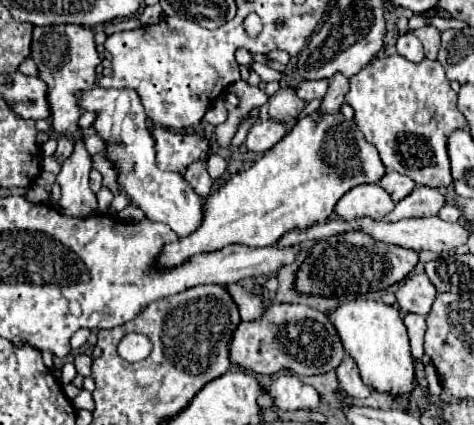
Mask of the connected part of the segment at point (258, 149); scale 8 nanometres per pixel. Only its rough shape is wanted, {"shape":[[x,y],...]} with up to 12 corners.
{"shape":[[276,120],[258,122],[250,128],[244,144],[250,152],[270,150],[286,126]]}

